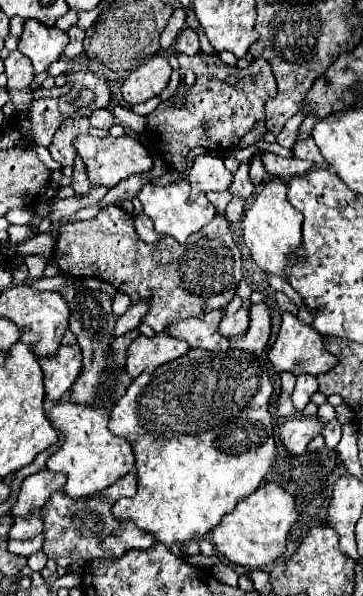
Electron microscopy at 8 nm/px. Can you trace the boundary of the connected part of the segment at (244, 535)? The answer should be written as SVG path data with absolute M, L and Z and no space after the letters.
M276 483L258 487L252 495L242 499L232 513L228 513L216 529L212 529L212 543L216 553L224 555L234 565L242 567L266 567L274 563L286 551L286 539L296 523L298 513L294 509L294 497Z

